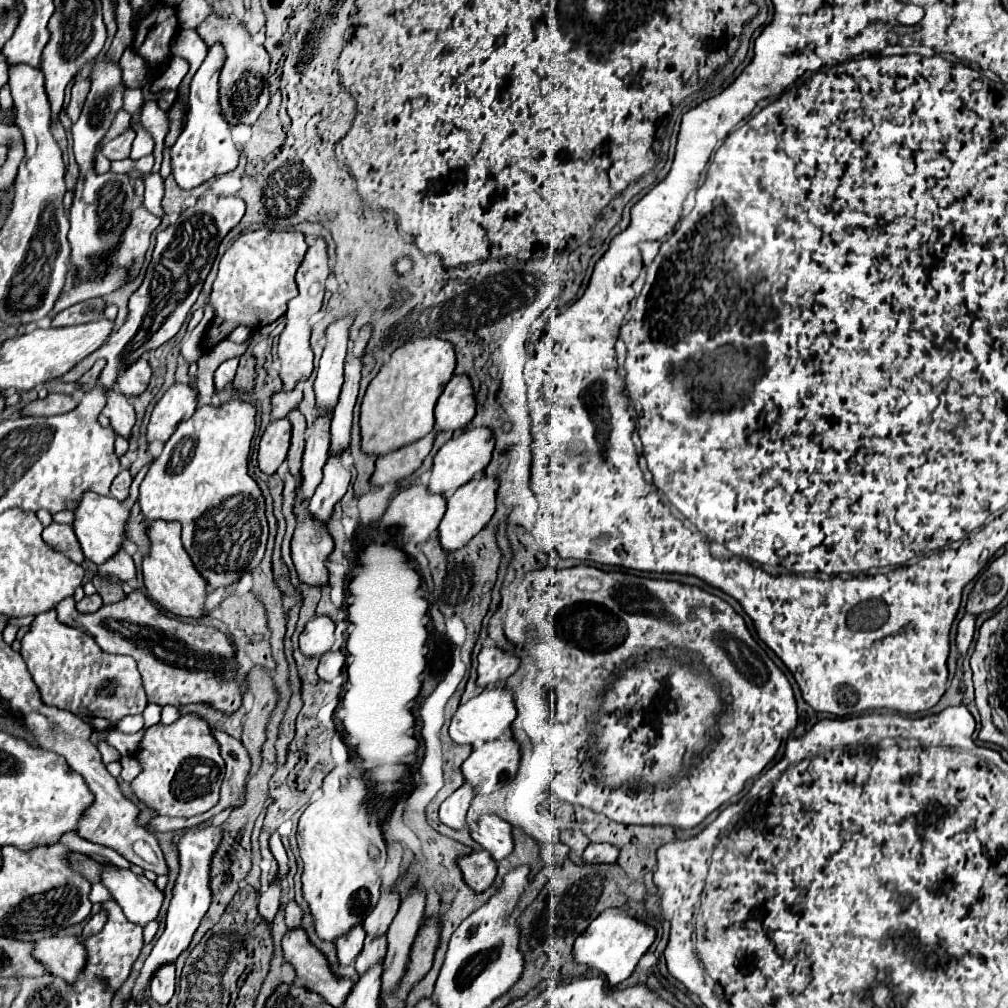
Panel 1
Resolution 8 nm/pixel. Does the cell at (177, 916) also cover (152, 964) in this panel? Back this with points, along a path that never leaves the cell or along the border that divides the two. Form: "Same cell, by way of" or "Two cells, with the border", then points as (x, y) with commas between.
Same cell, by way of (168, 942)

